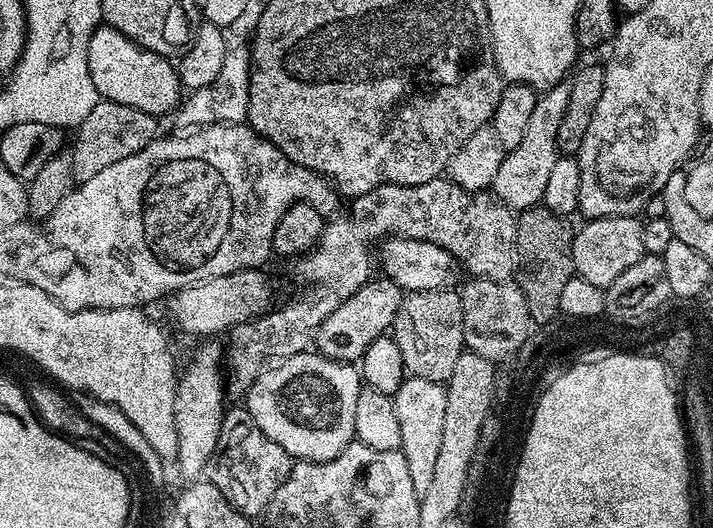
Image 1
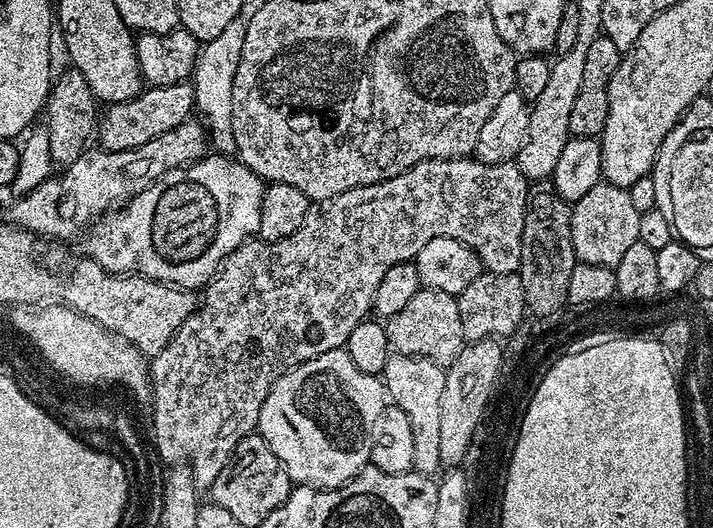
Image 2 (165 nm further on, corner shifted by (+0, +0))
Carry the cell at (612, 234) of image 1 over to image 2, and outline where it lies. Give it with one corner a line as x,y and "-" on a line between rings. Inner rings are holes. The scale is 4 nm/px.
607,182
596,184
594,190
589,190
583,198
578,198
572,204
570,234
577,261
581,264
615,268
618,262
622,262
626,250
630,250
630,246
634,246
634,242
638,240
640,214
630,203
627,188
619,188

